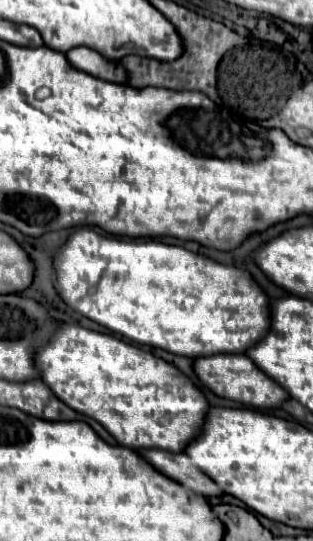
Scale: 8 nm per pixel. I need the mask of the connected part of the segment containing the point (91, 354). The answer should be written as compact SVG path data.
M64 324L62 332L54 336L52 344L46 344L38 352L36 366L42 372L42 380L62 402L66 402L76 412L100 422L120 446L128 446L132 450L158 448L168 452L184 452L186 446L198 436L198 432L202 432L202 424L210 410L204 392L174 364L168 364L166 360L110 334L92 332L80 326Z

